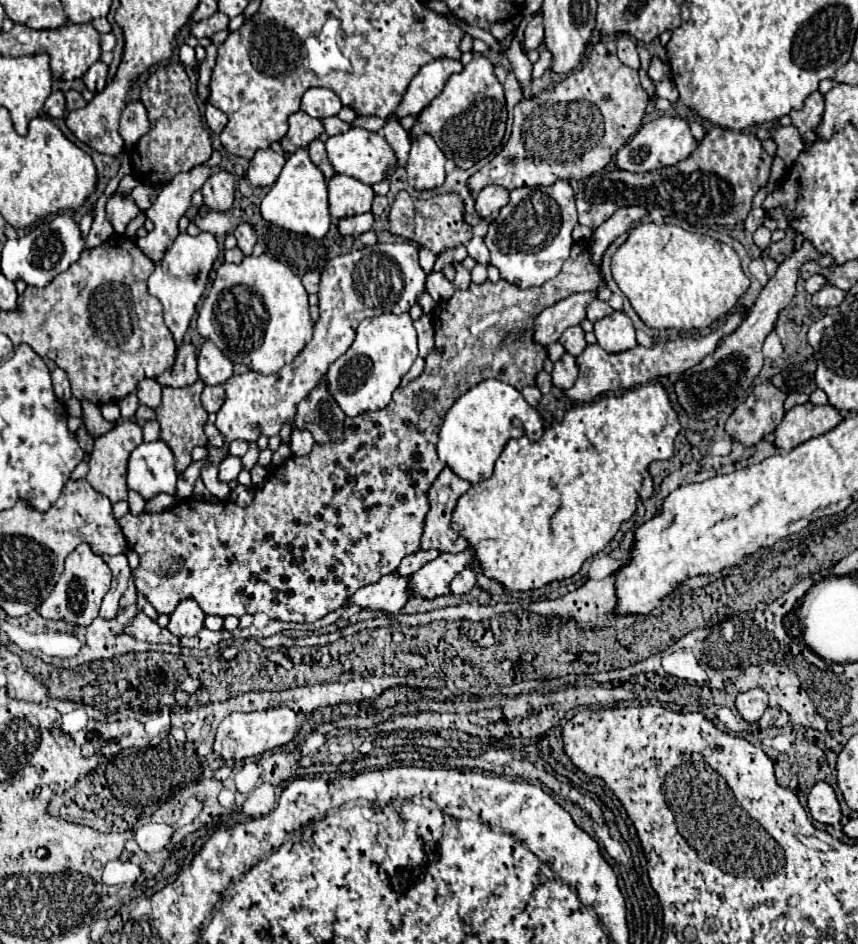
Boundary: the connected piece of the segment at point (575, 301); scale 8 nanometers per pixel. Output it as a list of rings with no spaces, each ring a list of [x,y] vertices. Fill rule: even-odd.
[[[596,291],[574,293],[556,305],[544,309],[536,317],[534,339],[540,345],[552,345],[560,339],[560,335],[574,325],[580,325],[586,319],[586,307],[596,299]]]

